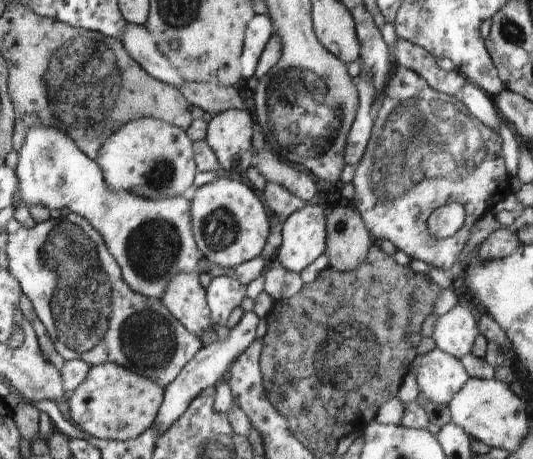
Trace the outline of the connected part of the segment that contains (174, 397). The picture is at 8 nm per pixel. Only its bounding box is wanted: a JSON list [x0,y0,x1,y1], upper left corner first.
[154,311,259,435]

